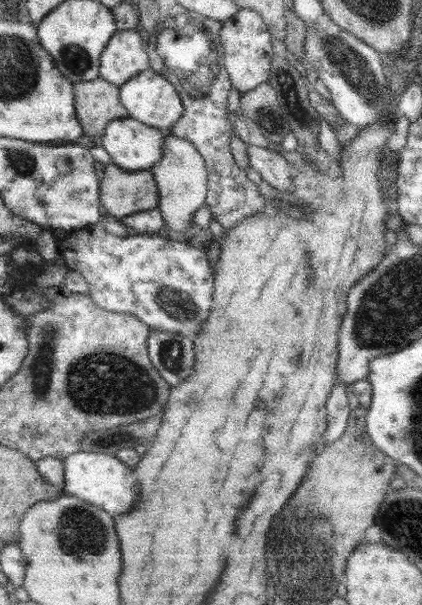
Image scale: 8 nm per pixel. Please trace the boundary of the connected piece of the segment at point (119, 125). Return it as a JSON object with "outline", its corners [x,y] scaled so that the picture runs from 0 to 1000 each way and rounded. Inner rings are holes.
{"outline":[[[310,192],[265,200],[254,212],[254,218],[242,226],[246,245],[268,263],[268,269],[284,273],[306,283],[360,281],[360,278],[386,266],[391,260],[391,240],[396,240],[398,217],[348,207],[341,200],[329,200]]]}

